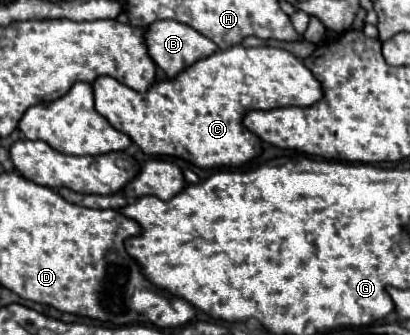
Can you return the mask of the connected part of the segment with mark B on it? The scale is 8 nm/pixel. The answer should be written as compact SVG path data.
M158 20L150 24L146 42L150 56L170 80L184 68L196 64L196 60L202 60L218 50L212 40L176 20Z

